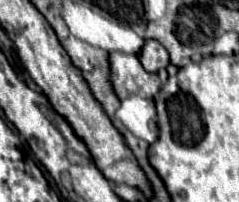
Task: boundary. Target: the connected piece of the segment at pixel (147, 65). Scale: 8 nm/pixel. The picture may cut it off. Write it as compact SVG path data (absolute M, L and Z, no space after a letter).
M145 40L145 46L139 52L139 60L147 72L157 72L169 64L169 54L157 40Z

